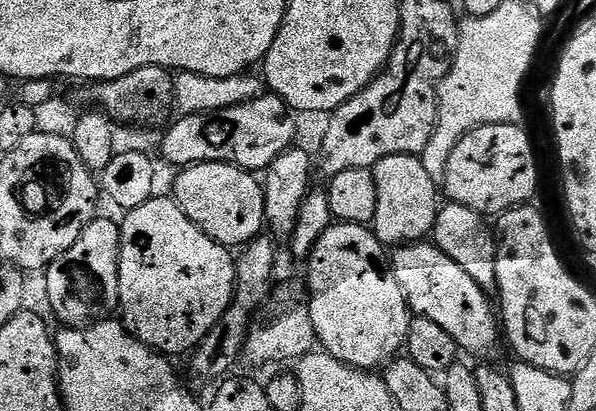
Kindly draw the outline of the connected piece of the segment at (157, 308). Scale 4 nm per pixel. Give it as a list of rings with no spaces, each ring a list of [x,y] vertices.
[[[156,195],[151,200],[141,203],[141,207],[126,210],[124,217],[127,218],[122,218],[121,221],[121,251],[119,252],[119,309],[121,314],[123,313],[121,324],[140,343],[149,346],[160,355],[187,352],[187,354],[190,354],[192,350],[202,345],[211,328],[225,315],[225,311],[235,300],[237,288],[236,258],[234,256],[231,258],[232,250],[228,246],[220,245],[218,241],[213,240],[209,235],[205,235],[205,231],[201,231],[201,227],[194,225],[189,219],[189,215],[185,215],[185,211],[181,211],[181,207],[170,196],[162,197],[162,195]]]

